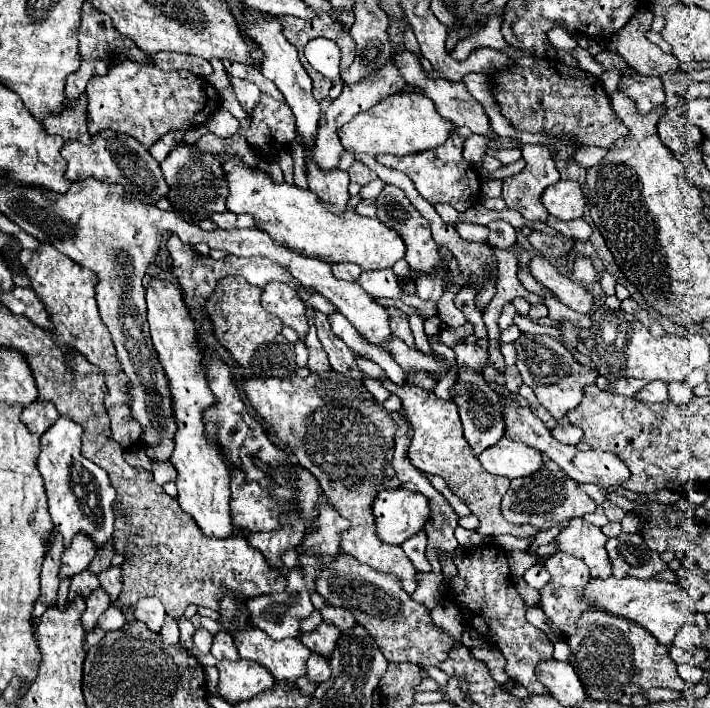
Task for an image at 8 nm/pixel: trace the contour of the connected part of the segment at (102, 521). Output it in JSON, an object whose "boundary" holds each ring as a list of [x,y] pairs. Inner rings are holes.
{"boundary":[[[59,415],[57,421],[41,435],[41,453],[37,457],[39,473],[45,481],[51,521],[65,543],[71,543],[75,533],[87,533],[97,545],[103,545],[113,535],[113,507],[115,489],[107,473],[93,461],[81,457],[83,429],[69,417]]]}

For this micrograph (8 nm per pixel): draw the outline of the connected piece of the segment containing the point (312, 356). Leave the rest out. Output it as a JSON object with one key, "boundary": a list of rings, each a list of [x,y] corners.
{"boundary":[[[309,351],[309,363],[307,367],[311,369],[311,373],[321,373],[321,371],[329,371],[329,361],[327,361],[327,353],[325,351]]]}

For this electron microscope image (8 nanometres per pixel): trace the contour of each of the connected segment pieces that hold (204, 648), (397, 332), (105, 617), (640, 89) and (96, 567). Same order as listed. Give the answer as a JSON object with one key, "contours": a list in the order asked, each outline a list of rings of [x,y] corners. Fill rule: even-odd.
{"contours":[[[[197,627],[197,629],[195,629],[193,643],[195,643],[195,647],[197,647],[201,653],[209,653],[209,649],[211,649],[211,639],[213,639],[213,635],[211,635],[205,627]]],[[[395,309],[391,311],[391,317],[389,317],[389,323],[391,323],[391,335],[397,337],[397,339],[403,339],[409,347],[415,347],[415,341],[413,341],[413,333],[411,333],[411,327],[409,327],[409,321],[407,317]]],[[[111,605],[101,617],[99,617],[99,623],[97,623],[97,627],[101,627],[103,631],[113,631],[113,629],[119,629],[119,627],[123,627],[127,621],[125,621],[125,615],[123,615],[123,611],[119,609],[119,607],[115,607],[115,605]]],[[[623,75],[619,89],[623,89],[637,103],[639,113],[647,113],[655,105],[661,105],[665,101],[665,93],[663,93],[663,85],[659,77],[637,75],[635,79],[631,79]]],[[[109,539],[103,547],[99,547],[97,549],[97,555],[95,555],[95,559],[91,561],[91,571],[95,571],[95,573],[101,573],[103,569],[107,569],[109,565],[111,565],[111,559],[113,559],[113,555],[115,555],[115,549],[111,547],[113,545],[113,539]]]]}

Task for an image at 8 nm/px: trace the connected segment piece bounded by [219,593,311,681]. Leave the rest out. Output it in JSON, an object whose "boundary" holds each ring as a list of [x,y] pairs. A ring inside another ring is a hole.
{"boundary":[[[227,593],[221,597],[219,601],[219,615],[221,615],[221,623],[225,629],[229,629],[229,633],[233,635],[235,647],[239,651],[239,657],[243,659],[251,659],[261,663],[263,667],[267,667],[275,679],[289,679],[295,681],[301,675],[305,675],[307,671],[307,659],[311,655],[311,651],[307,651],[307,647],[301,643],[301,639],[271,639],[265,631],[261,631],[259,627],[255,627],[251,623],[251,615],[247,611],[245,599],[235,599],[235,593]]]}

